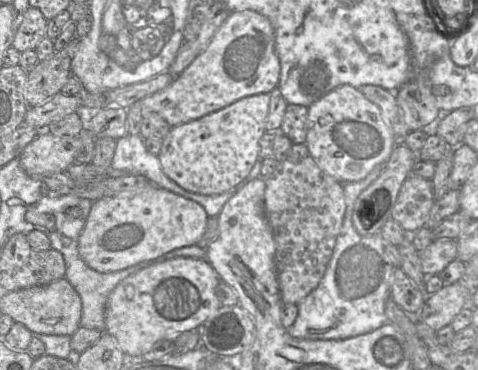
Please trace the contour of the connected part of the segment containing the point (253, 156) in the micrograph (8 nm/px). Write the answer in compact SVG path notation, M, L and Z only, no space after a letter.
M268 93L250 95L199 119L172 127L163 139L158 155L164 173L184 190L200 195L219 195L234 188L238 190L259 159L260 139L266 132L269 104Z

